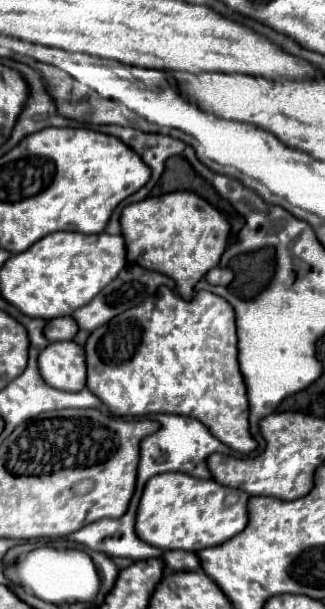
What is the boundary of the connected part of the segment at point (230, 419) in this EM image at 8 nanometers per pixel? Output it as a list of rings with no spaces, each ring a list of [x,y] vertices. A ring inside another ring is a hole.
[[[163,286],[155,296],[151,296],[151,300],[139,304],[139,308],[123,312],[123,316],[115,316],[115,320],[109,320],[91,332],[85,344],[85,354],[87,388],[95,392],[113,414],[183,414],[201,420],[223,444],[237,452],[249,454],[257,448],[257,442],[249,434],[249,400],[237,362],[235,312],[225,298],[201,290],[193,300],[183,300]]]

